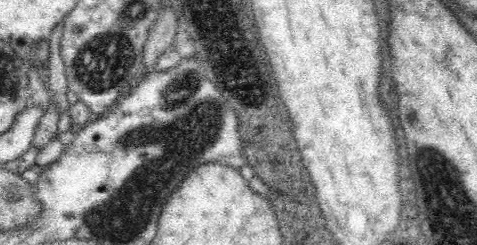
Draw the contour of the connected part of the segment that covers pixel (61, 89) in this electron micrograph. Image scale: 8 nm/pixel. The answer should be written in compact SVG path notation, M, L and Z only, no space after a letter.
M61 25L54 27L52 35L49 37L49 88L54 95L54 102L59 108L60 114L69 106L67 101L69 85L65 74L65 65L60 55L60 37L62 37L63 28Z

